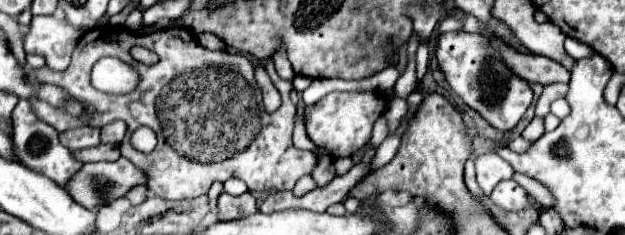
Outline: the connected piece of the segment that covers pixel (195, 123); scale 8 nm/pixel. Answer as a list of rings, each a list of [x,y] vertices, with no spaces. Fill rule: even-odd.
[[[114,25],[94,27],[94,29],[86,31],[84,37],[80,39],[78,47],[74,49],[72,63],[68,65],[66,71],[52,71],[50,67],[40,67],[40,69],[32,69],[30,77],[34,77],[36,81],[42,81],[42,83],[50,83],[50,85],[62,85],[62,89],[66,89],[66,93],[70,93],[70,97],[74,97],[76,101],[82,101],[82,107],[86,107],[86,121],[82,121],[80,117],[64,115],[62,109],[54,109],[52,105],[46,105],[46,101],[30,101],[36,117],[40,121],[46,121],[48,125],[52,125],[58,133],[62,133],[66,129],[82,127],[82,125],[102,127],[102,125],[112,123],[114,119],[122,119],[128,125],[128,131],[120,143],[120,151],[126,159],[130,159],[136,167],[140,167],[146,173],[148,187],[154,189],[162,199],[170,199],[170,201],[194,199],[198,195],[208,193],[208,189],[214,181],[224,183],[230,177],[240,177],[242,181],[246,181],[246,185],[252,193],[254,191],[258,193],[264,189],[266,191],[270,191],[270,189],[272,191],[290,191],[294,187],[294,183],[302,175],[310,175],[314,165],[318,163],[316,153],[300,151],[292,145],[292,129],[294,129],[294,117],[296,117],[296,107],[290,101],[292,83],[278,77],[274,63],[272,63],[270,79],[282,95],[282,105],[278,111],[268,115],[266,111],[262,111],[262,93],[254,81],[252,63],[242,55],[204,49],[196,41],[196,37],[192,37],[190,29],[184,29],[184,27],[170,27],[170,29],[162,29],[158,33],[134,33],[134,31],[128,31],[126,27],[114,27]],[[132,45],[142,45],[142,47],[156,51],[160,55],[160,61],[150,67],[136,63],[128,53]],[[96,57],[118,57],[120,61],[130,63],[140,75],[138,87],[126,95],[110,95],[110,93],[102,93],[102,91],[94,89],[90,83],[90,71],[92,71],[92,61],[96,61]],[[142,125],[152,127],[158,135],[158,145],[152,153],[140,153],[130,145],[132,131]]]

